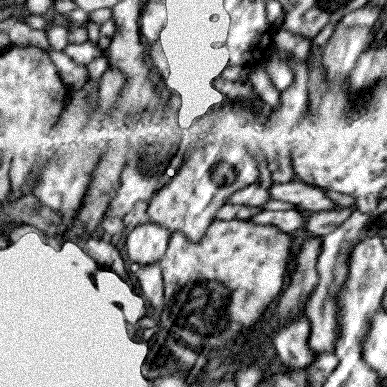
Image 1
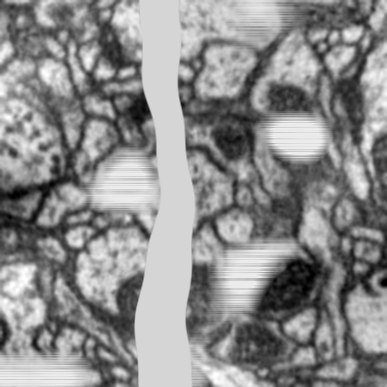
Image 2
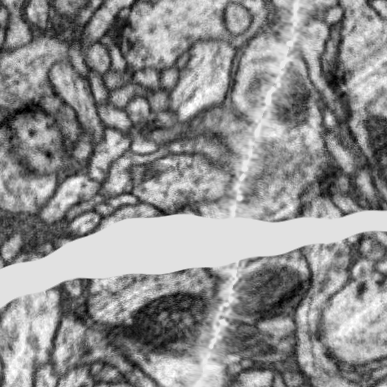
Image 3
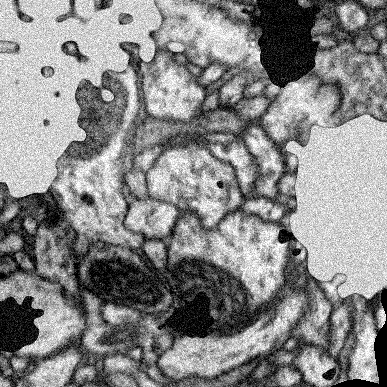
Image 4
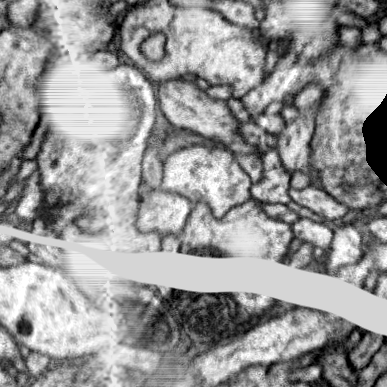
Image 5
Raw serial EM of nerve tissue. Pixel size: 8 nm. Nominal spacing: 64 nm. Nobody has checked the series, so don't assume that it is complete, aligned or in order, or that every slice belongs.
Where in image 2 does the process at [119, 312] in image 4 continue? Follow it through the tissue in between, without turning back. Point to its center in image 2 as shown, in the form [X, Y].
[300, 328]

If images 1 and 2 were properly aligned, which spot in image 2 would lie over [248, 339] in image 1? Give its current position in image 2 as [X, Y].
[107, 333]

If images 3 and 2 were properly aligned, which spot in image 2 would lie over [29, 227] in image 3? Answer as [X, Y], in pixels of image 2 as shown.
[21, 233]

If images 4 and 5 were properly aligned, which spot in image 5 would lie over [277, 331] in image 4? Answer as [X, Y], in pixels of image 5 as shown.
[279, 346]

